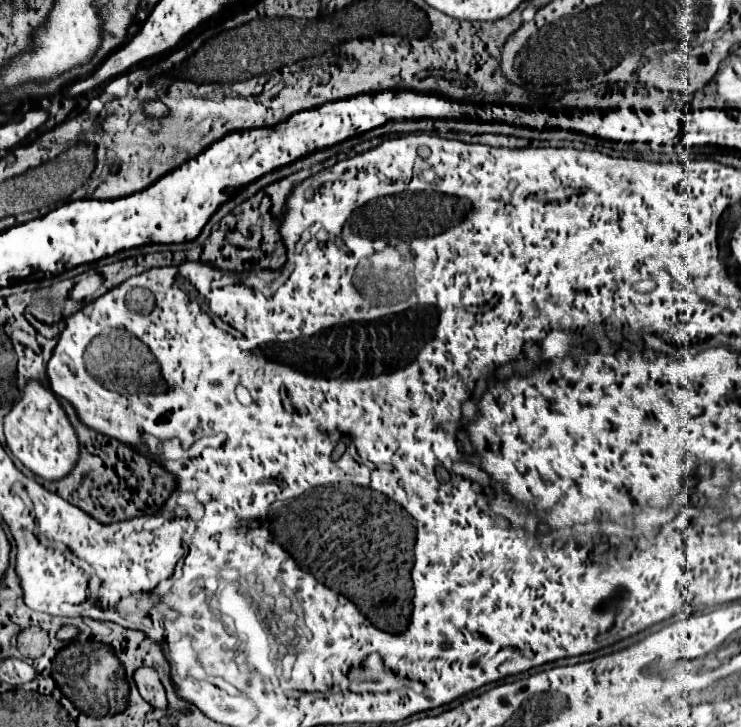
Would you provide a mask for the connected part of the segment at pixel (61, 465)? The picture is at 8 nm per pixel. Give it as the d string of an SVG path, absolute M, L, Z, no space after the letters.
M36 380L28 382L22 400L8 412L8 418L4 418L4 434L10 452L44 480L64 478L78 460L78 440L72 424L68 422L56 396Z

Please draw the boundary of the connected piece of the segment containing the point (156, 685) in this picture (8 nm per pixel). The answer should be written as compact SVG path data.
M140 668L136 670L134 674L134 680L136 680L136 686L142 694L142 698L154 706L154 708L160 708L164 710L168 706L168 700L166 700L166 690L160 682L160 676L154 668Z

